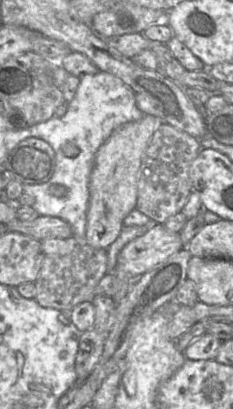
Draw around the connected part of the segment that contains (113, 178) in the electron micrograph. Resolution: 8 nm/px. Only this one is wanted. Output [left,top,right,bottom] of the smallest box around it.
[86,114,160,249]

